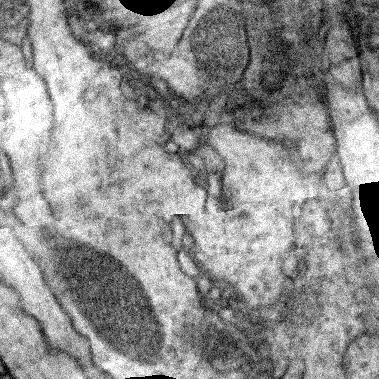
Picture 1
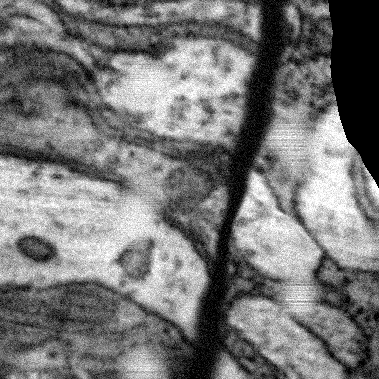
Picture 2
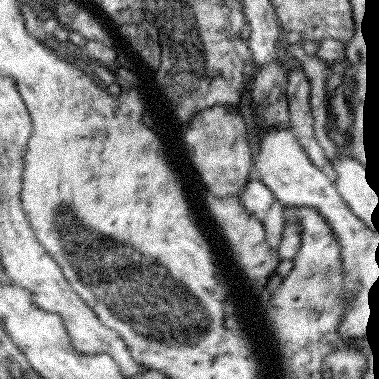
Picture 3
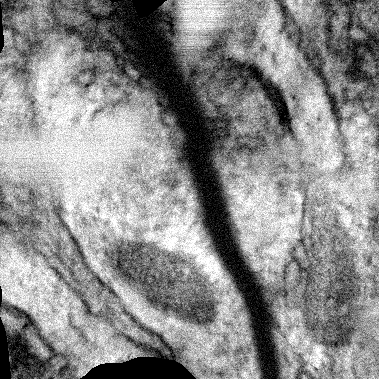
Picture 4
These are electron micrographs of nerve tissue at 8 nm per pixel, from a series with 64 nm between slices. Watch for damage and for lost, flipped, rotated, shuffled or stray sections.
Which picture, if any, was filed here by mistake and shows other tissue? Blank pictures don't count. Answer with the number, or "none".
2

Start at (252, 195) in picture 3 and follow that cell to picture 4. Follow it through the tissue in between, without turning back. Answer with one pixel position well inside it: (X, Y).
(289, 155)

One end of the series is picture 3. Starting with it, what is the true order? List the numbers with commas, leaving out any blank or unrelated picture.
3, 1, 4

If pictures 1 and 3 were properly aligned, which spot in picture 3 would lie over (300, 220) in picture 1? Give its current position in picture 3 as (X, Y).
(282, 222)

